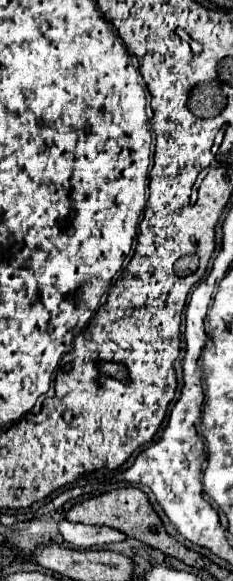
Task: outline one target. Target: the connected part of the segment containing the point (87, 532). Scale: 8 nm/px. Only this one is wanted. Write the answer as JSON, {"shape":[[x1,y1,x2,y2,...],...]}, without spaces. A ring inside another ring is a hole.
{"shape":[[69,521,59,523,59,531,65,541,69,541,77,549,91,549,91,547,103,547,115,541,125,541,127,535,113,527,105,525,77,525]]}

